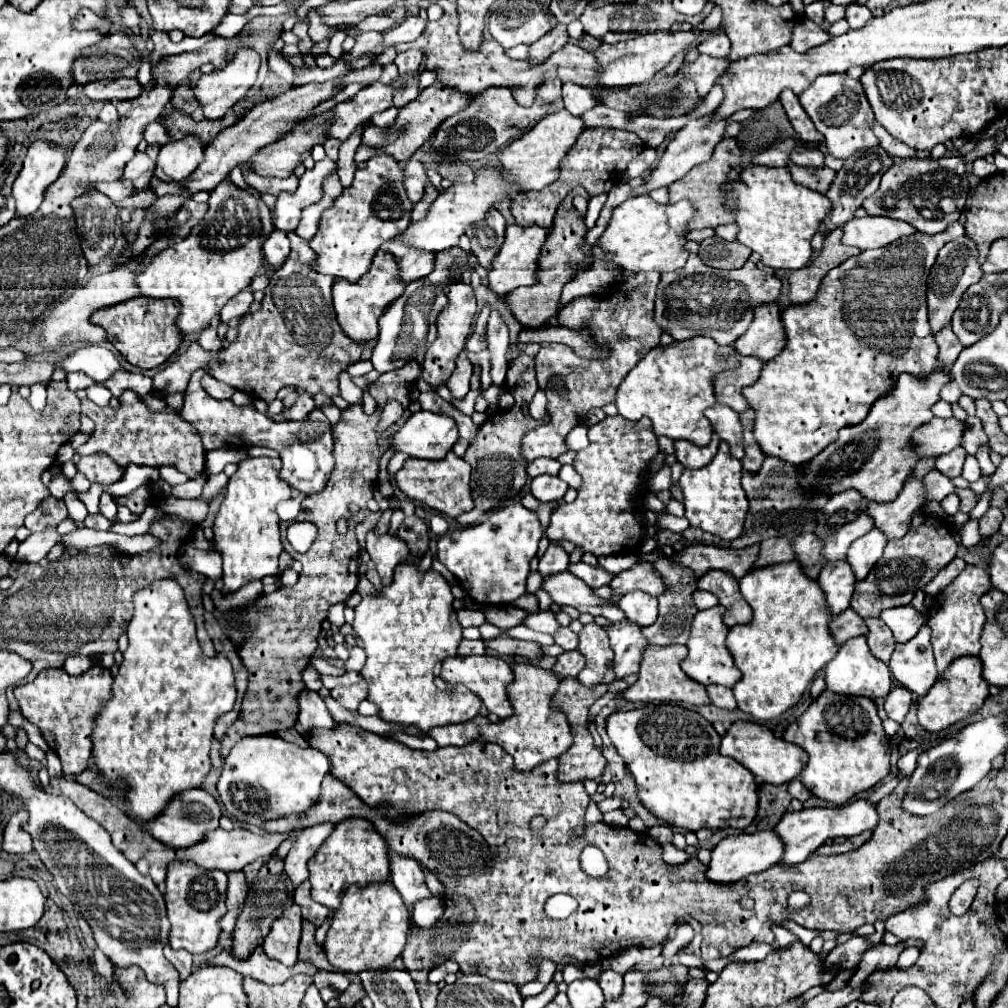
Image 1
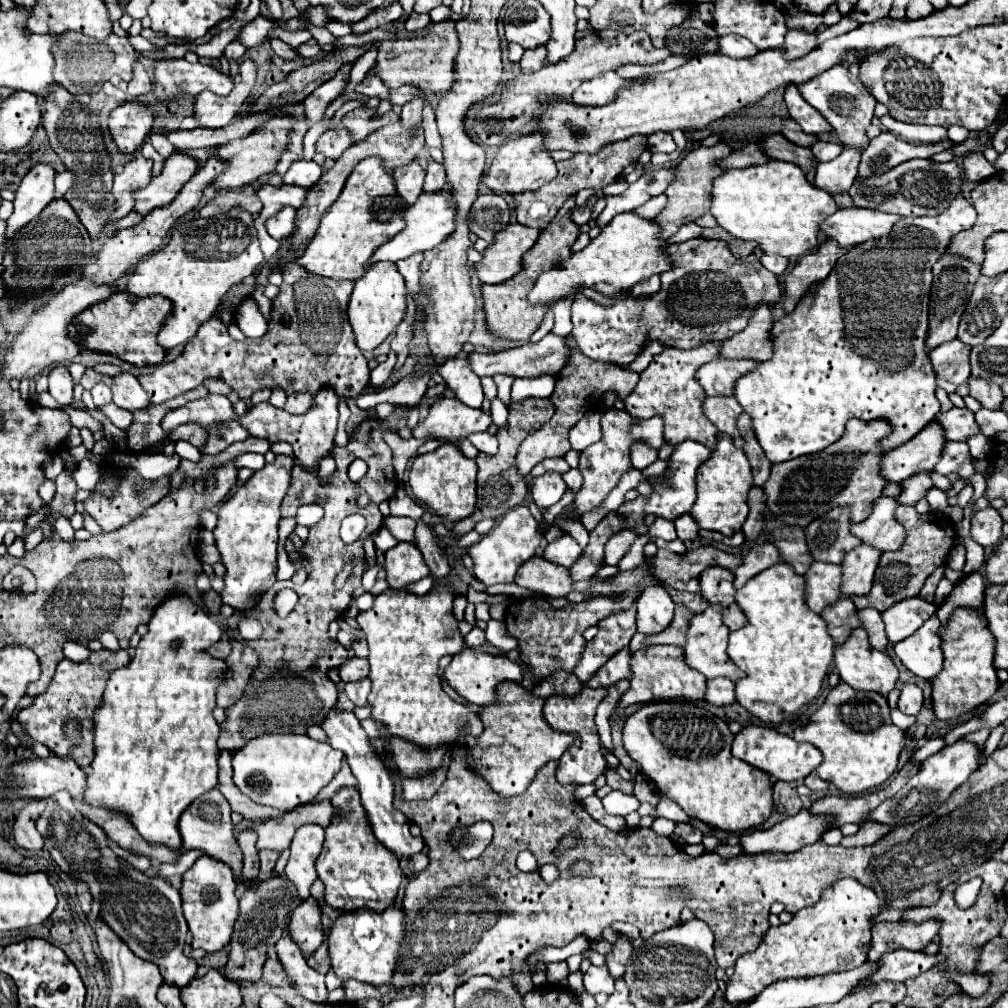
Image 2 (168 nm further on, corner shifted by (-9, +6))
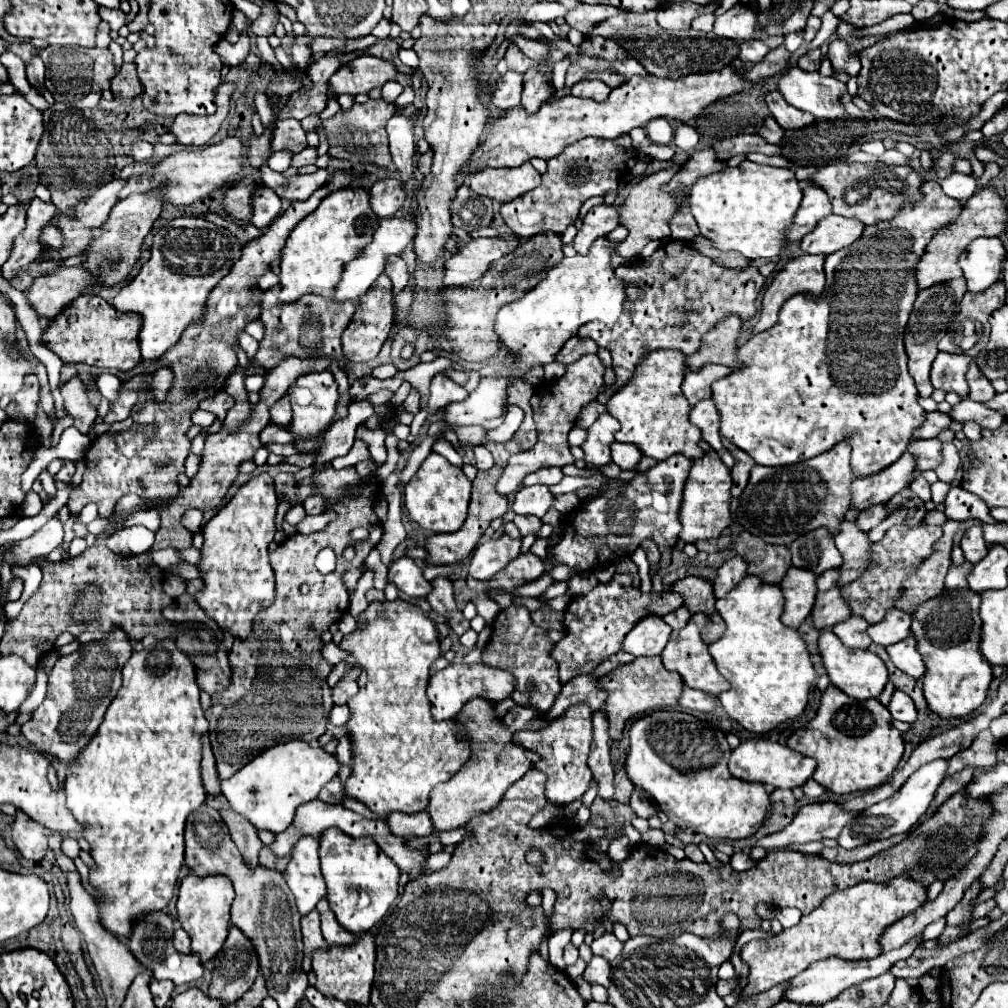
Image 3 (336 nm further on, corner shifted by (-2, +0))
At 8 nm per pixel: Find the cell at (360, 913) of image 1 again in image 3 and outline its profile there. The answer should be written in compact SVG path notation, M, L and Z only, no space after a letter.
M367 931L351 945L329 945L323 951L313 953L313 971L317 975L315 987L323 995L333 995L341 1001L353 1001L357 1005L369 1005L371 985L375 979L375 933Z

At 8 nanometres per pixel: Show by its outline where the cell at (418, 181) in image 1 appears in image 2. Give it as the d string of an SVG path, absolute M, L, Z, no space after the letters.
M412 161L404 167L396 167L392 177L394 177L394 183L396 183L396 191L400 191L400 197L408 205L412 205L422 195L426 171L416 161Z

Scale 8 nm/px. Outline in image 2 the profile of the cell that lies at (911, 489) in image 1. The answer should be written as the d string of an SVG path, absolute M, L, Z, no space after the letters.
M880 497L872 505L872 513L862 523L850 527L852 535L856 535L862 543L880 547L882 553L896 551L906 539L904 527L894 519L896 507L898 507L896 499Z

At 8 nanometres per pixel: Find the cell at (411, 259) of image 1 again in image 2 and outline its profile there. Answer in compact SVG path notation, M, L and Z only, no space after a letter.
M416 253L416 255L410 255L408 259L402 259L400 263L396 263L398 271L402 273L402 277L406 281L406 289L410 295L420 291L420 261L422 259L424 259L424 255Z

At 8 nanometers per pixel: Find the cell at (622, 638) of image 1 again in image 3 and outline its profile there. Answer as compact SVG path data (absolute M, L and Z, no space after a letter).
M587 673L587 675L579 675L575 679L571 679L567 685L563 685L561 693L557 695L557 701L553 703L553 707L549 709L549 719L561 717L561 713L565 713L565 709L573 703L589 703L591 711L597 711L605 705L605 689L597 689L599 677L595 673Z

